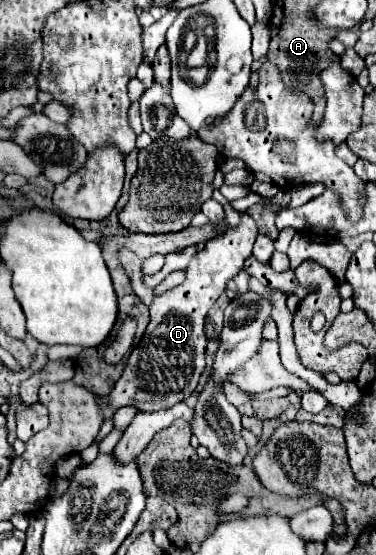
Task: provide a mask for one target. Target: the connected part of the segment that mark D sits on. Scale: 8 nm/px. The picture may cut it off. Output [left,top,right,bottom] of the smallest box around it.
[108,213,256,411]

